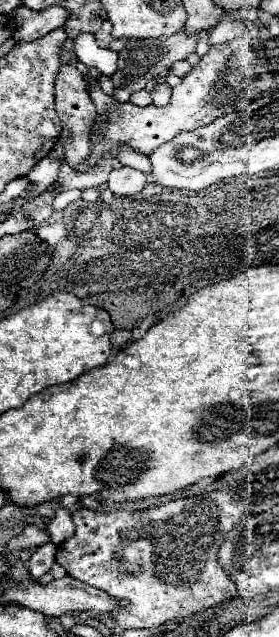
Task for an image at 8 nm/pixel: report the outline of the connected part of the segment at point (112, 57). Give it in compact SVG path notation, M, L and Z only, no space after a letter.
M79 34L79 36L75 38L73 50L75 50L77 58L79 58L83 64L97 68L101 74L111 76L111 74L117 70L119 54L117 54L115 50L97 46L93 34Z

